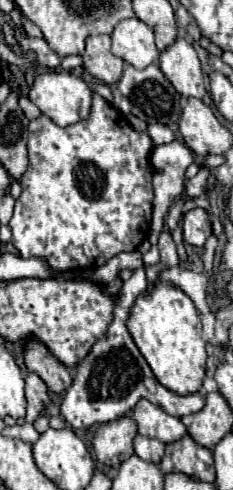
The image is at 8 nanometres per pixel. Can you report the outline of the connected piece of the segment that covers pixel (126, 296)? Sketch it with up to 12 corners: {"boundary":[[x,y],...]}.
{"boundary":[[146,267],[120,289],[106,335],[74,367],[60,413],[88,429],[142,399],[176,417],[204,407],[156,381],[124,325]]}

